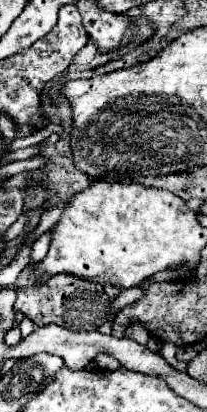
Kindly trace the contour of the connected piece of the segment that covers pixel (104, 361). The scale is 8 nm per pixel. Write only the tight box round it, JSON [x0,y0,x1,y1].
[95,354,121,370]

